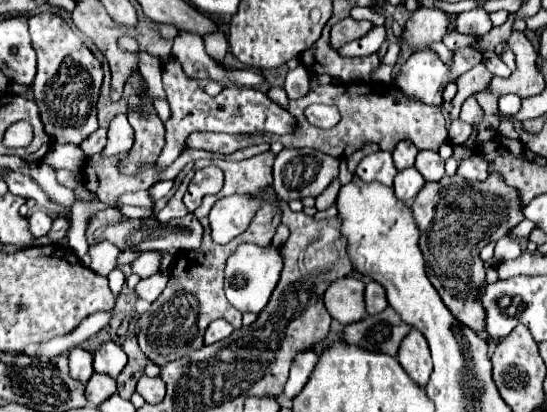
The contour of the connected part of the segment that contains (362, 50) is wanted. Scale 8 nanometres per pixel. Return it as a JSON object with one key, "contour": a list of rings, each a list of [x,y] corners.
{"contour":[[[374,26],[374,30],[370,30],[370,34],[362,40],[354,40],[346,46],[342,46],[338,50],[340,56],[346,56],[346,58],[362,58],[362,56],[368,56],[372,52],[376,52],[382,42],[386,40],[386,28],[384,26]]]}

